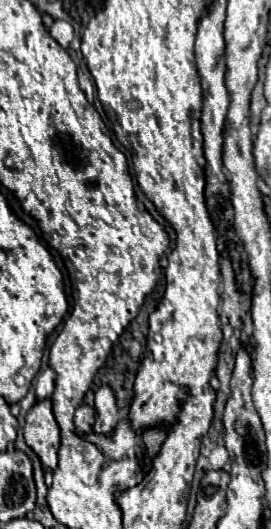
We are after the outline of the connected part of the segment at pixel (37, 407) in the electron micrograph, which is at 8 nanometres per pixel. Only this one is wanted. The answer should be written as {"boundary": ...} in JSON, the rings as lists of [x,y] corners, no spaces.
{"boundary":[[[37,401],[25,421],[25,443],[39,455],[43,471],[57,467],[59,449],[59,425],[51,411],[51,401]]]}

